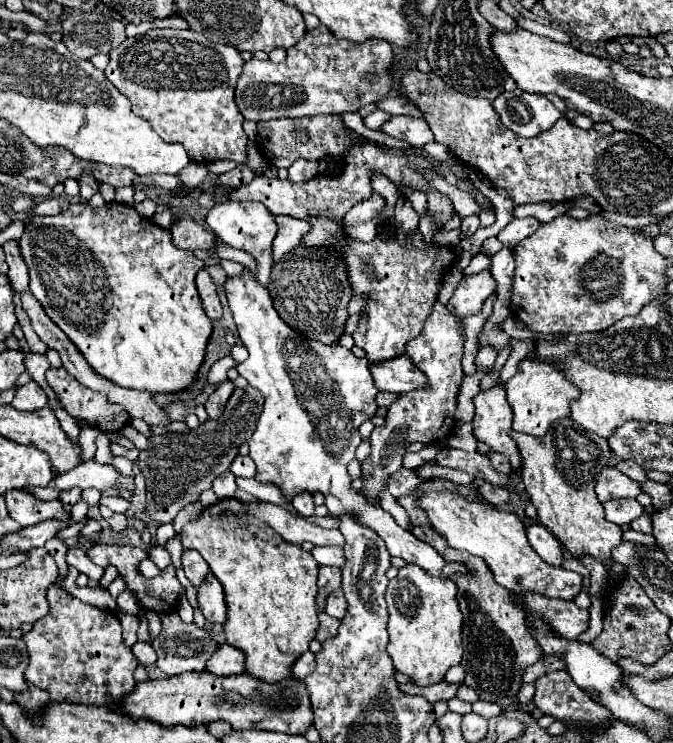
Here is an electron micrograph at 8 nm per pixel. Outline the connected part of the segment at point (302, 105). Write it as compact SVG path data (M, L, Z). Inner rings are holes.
M320 24L288 50L284 62L244 62L244 70L236 84L236 106L246 120L254 122L358 112L362 106L378 102L390 92L392 56L388 42L376 38L366 42L338 40Z

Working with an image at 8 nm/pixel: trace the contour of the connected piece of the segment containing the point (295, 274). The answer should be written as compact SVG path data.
M296 246L292 252L288 252L288 258L284 258L284 262L278 262L272 268L268 292L280 318L284 318L288 326L296 328L306 338L334 344L344 334L344 324L348 316L346 304L352 298L352 290L336 252L326 248Z

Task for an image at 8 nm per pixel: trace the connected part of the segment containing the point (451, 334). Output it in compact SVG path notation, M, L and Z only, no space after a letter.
M436 302L420 336L406 344L406 356L412 360L412 364L416 364L426 374L428 384L424 388L418 388L416 392L400 394L388 406L384 424L374 428L370 436L372 452L366 460L362 460L362 476L360 476L364 482L360 494L368 500L368 504L380 506L378 494L386 490L390 476L402 468L402 458L410 442L436 444L436 442L448 440L454 434L456 430L454 412L456 412L460 384L464 378L462 348L464 348L464 334L460 332L456 316L452 316L446 306Z

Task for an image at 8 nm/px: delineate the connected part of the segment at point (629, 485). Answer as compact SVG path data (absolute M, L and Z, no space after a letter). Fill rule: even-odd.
M604 468L600 472L600 478L596 482L596 496L600 502L612 500L612 498L630 498L638 496L642 492L638 482L632 482L626 474L622 474L618 468Z

